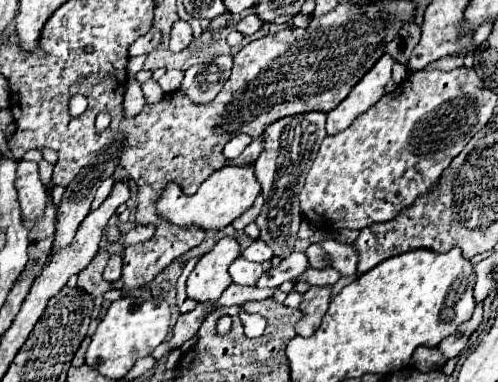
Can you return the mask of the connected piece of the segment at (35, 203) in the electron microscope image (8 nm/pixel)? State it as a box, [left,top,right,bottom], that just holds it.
[16,160,46,220]

